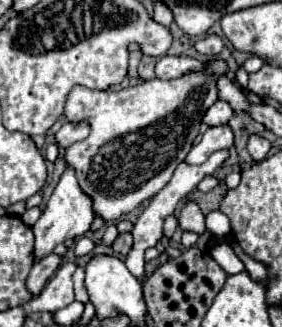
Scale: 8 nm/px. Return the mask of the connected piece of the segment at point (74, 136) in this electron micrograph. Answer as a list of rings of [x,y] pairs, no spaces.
[[[85,120],[79,122],[79,124],[65,122],[65,124],[61,126],[61,130],[55,134],[55,138],[57,138],[57,144],[59,144],[59,146],[69,148],[71,144],[75,144],[75,142],[79,142],[79,140],[85,140],[85,138],[87,138],[87,132],[89,132],[89,128],[87,128],[87,122],[85,122]]]

